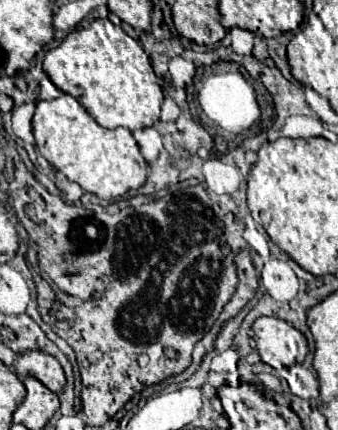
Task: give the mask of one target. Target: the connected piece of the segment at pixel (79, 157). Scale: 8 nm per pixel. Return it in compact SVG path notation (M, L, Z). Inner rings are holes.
M63 94L55 100L39 100L37 110L33 116L33 134L35 134L35 148L37 152L59 172L63 172L71 182L77 182L85 192L91 192L99 196L101 200L113 200L117 196L123 196L131 190L137 190L147 180L147 162L141 156L141 150L133 138L133 134L127 128L115 128L107 130L99 126L87 110L69 94Z

